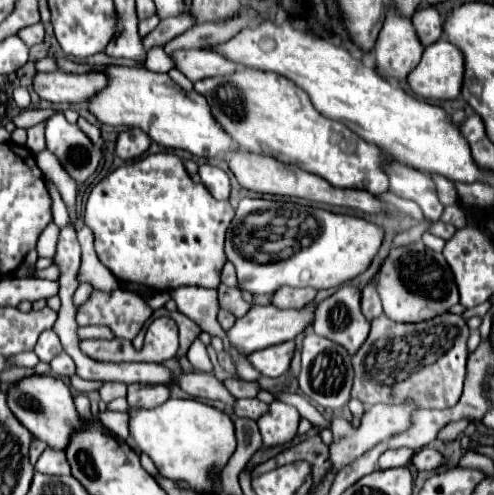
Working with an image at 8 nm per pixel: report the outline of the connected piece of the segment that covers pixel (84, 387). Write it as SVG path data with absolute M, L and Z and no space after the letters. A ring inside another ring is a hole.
M76 374L70 378L71 386L78 392L89 392L99 390L103 385L101 381L88 381L80 378Z

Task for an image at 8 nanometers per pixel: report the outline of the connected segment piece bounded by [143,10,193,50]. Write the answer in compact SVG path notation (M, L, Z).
M187 10L183 16L169 16L167 20L161 20L159 26L143 38L143 46L145 50L149 50L151 46L165 46L169 40L173 40L175 36L183 34L185 30L189 30L193 24L191 24L191 10Z

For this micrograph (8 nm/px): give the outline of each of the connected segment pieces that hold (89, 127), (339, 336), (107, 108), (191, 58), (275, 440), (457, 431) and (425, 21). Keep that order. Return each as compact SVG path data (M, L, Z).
M79 118L79 128L91 138L91 142L93 144L99 144L99 138L101 138L101 132L99 132L99 128L97 126L93 126L93 124L89 124L85 118Z
M341 286L333 296L319 302L315 312L315 334L347 348L353 356L367 340L369 322L359 308L361 292L355 286Z
M107 66L103 72L111 76L111 84L87 102L89 112L107 126L141 128L153 142L163 148L185 150L197 158L223 156L229 150L239 150L231 136L219 128L209 104L195 90L185 92L173 82L163 82L163 74L139 66Z
M191 50L191 52L173 52L171 60L179 72L183 72L191 82L211 78L211 76L223 76L235 72L239 66L235 62L229 62L221 54L213 50Z
M275 400L269 406L269 412L257 420L261 438L263 438L263 446L271 448L271 446L281 446L281 444L293 440L297 434L299 420L301 420L301 416L293 406Z
M467 419L449 423L443 429L441 429L437 438L444 442L452 441L466 429L469 423L470 422Z
M435 8L417 10L411 22L415 24L415 30L417 30L415 34L419 34L419 40L423 46L431 46L443 36L443 18Z

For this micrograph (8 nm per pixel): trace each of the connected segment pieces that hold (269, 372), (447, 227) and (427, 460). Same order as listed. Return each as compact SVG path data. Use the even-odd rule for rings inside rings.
M283 342L277 346L269 346L269 348L251 352L249 360L263 376L277 378L289 370L293 352L295 352L295 342Z
M435 222L433 226L431 226L431 230L429 230L431 234L435 234L435 236L439 236L439 238L443 238L443 240L449 240L453 234L455 234L455 226L451 226L451 224L445 224L445 222Z
M427 446L419 452L415 452L413 464L417 466L417 470L439 470L445 464L445 456L441 456L435 448Z

